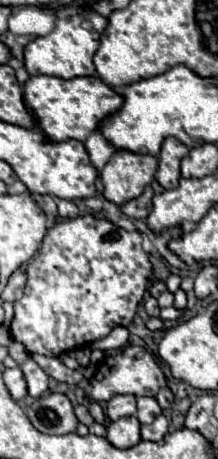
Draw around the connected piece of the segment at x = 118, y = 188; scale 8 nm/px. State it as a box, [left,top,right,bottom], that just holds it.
[101,151,155,205]

